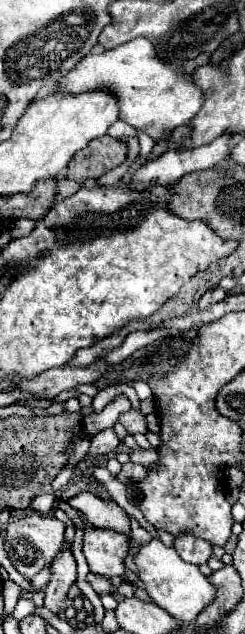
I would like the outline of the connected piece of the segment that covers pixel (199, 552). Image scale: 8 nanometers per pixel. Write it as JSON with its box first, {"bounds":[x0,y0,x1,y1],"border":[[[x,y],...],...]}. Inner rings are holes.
{"bounds":[174,532,212,564],"border":[[[182,532],[174,538],[174,548],[178,556],[182,556],[190,564],[206,564],[212,556],[212,544],[204,538],[194,536],[192,532]]]}

